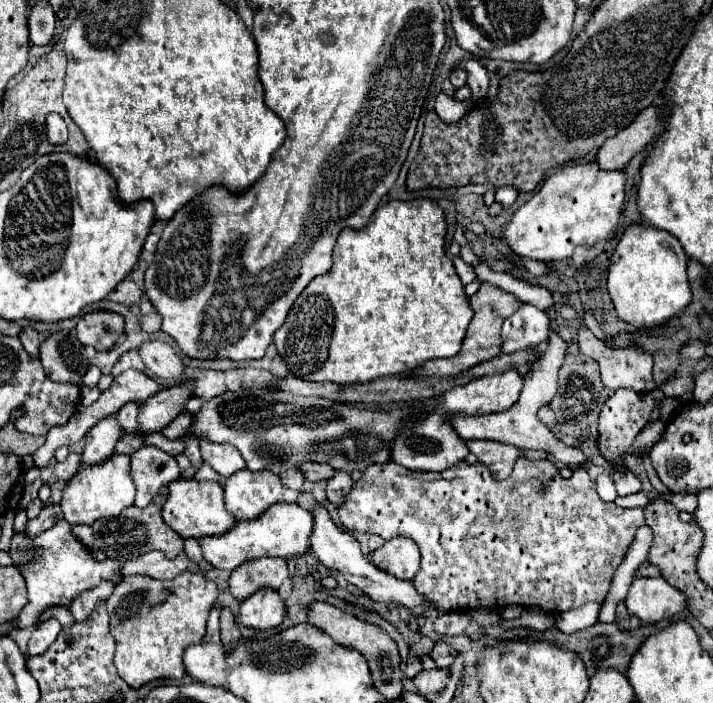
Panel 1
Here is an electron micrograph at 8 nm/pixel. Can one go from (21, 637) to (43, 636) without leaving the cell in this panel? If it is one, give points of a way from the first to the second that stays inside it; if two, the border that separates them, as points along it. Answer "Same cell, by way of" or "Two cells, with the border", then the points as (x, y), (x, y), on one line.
Two cells, with the border (28, 656), (28, 643), (30, 641), (30, 637), (32, 637), (34, 629), (36, 629), (38, 624)

